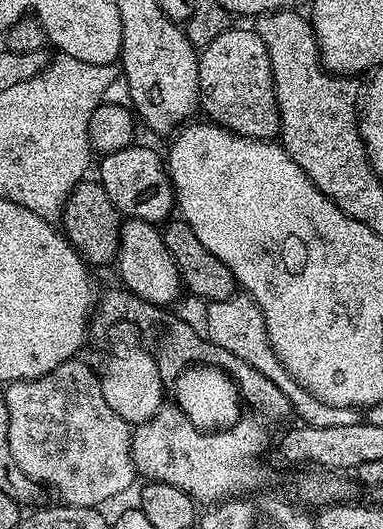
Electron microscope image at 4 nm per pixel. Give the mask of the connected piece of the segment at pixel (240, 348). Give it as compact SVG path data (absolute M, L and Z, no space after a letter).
M238 293L228 300L209 302L205 308L206 329L204 328L204 335L206 339L226 351L231 351L237 358L244 359L246 363L256 368L256 371L260 371L262 375L267 376L287 396L291 412L295 415L295 418L300 419L301 424L312 427L336 427L357 424L357 410L353 406L348 408L336 407L316 399L280 363L279 357L274 354L274 349L267 338L266 320L263 313L258 305L251 300L249 294Z

